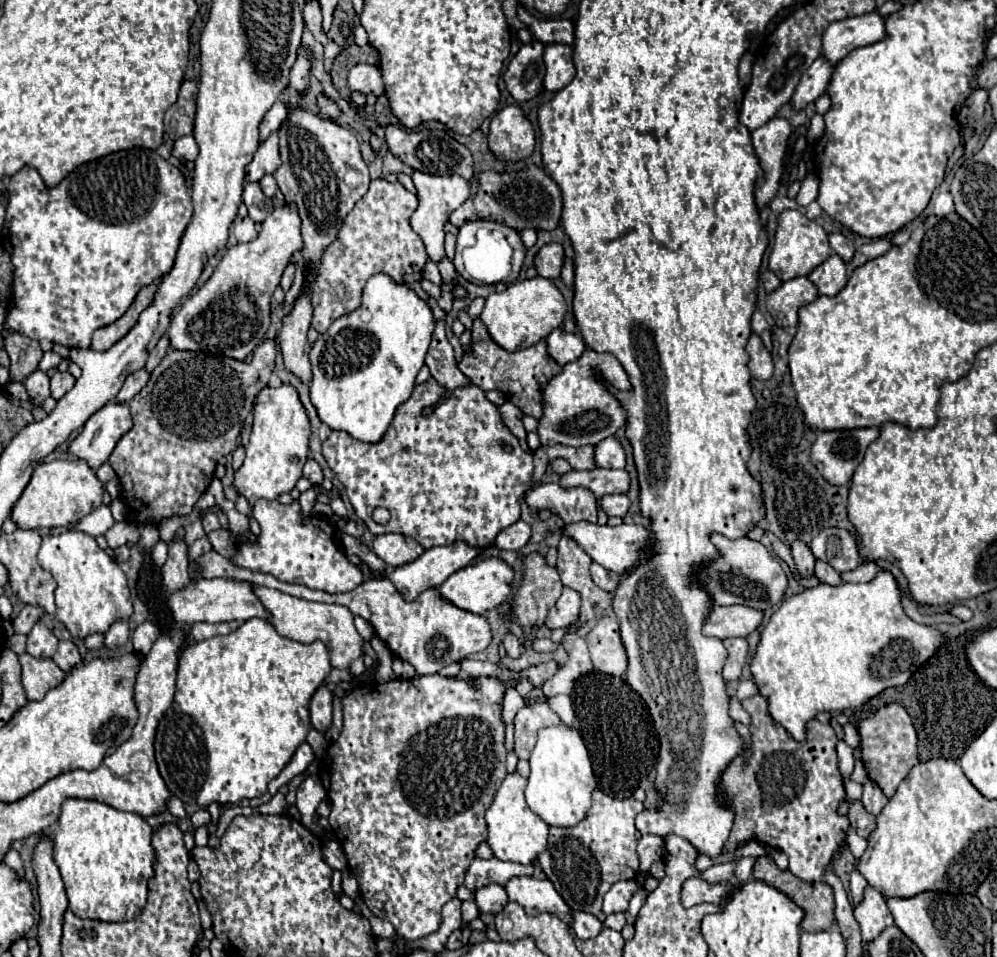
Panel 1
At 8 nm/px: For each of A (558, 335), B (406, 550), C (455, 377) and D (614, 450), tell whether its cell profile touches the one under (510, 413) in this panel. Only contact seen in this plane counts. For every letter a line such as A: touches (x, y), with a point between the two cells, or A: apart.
A: apart
B: apart
C: apart
D: apart

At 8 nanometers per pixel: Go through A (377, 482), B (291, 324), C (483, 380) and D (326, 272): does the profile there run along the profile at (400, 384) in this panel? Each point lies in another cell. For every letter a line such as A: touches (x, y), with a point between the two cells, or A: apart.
A: touches (387, 428)
B: touches (310, 364)
C: apart
D: touches (361, 296)

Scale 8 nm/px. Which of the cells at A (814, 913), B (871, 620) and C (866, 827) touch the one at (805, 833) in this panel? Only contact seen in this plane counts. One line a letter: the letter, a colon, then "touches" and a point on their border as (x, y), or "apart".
A: touches (804, 879)
B: touches (782, 725)
C: touches (848, 820)

